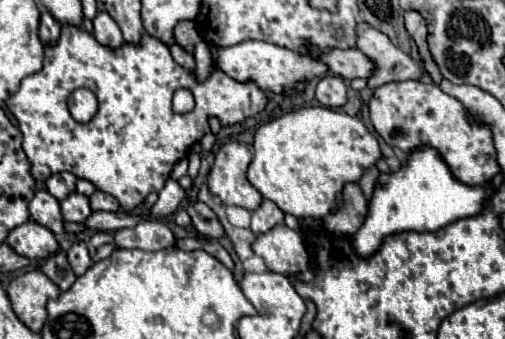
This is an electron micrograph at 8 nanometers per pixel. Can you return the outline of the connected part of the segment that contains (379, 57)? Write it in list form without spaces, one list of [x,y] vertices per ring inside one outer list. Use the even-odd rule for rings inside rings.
[[[364,22],[358,24],[356,48],[376,62],[376,72],[372,78],[368,78],[368,88],[372,90],[386,82],[420,80],[426,74],[422,60],[414,60],[412,56],[404,54],[388,40],[386,34],[374,30]]]

